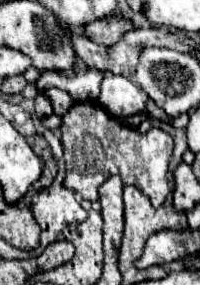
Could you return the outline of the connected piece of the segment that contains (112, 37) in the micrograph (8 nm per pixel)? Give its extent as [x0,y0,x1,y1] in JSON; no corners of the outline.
[84,16,132,46]

